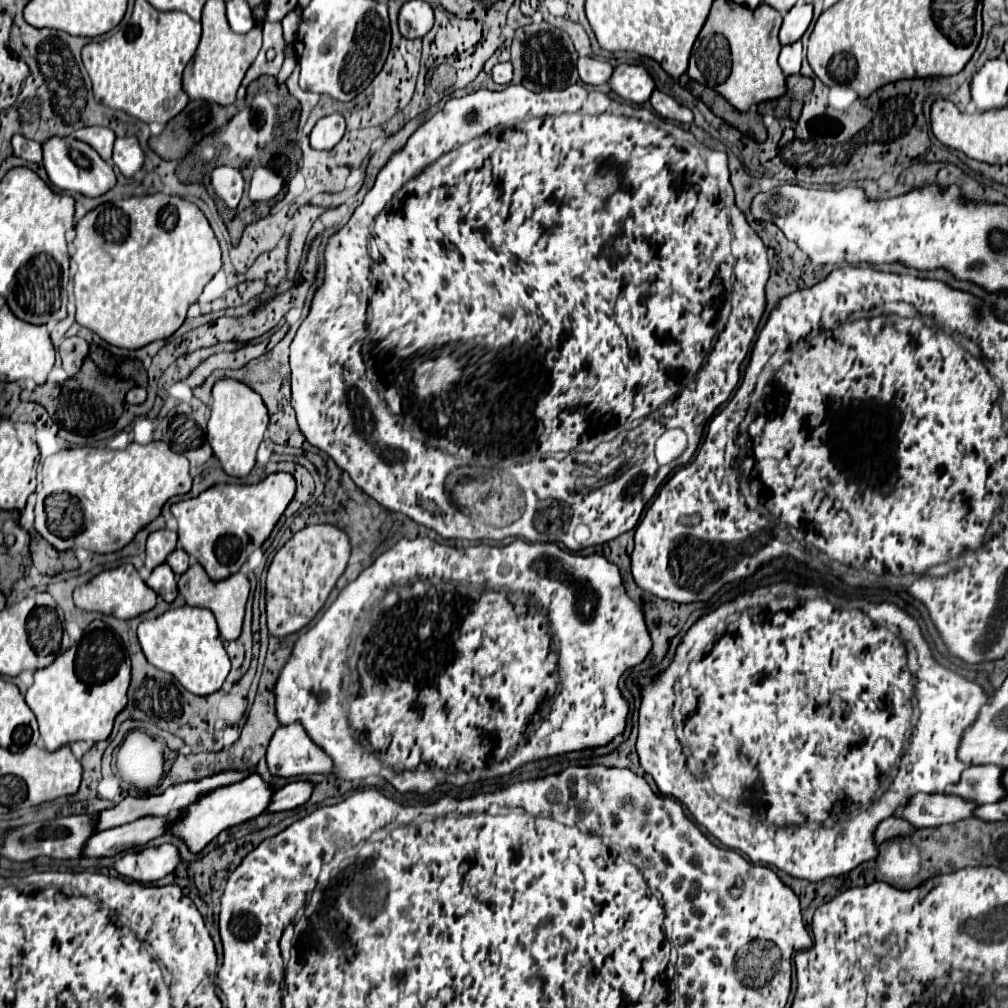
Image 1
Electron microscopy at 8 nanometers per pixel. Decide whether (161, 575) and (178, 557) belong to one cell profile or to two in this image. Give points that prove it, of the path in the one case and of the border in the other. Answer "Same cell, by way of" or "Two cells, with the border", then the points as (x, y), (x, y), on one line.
Two cells, with the border (166, 561), (170, 565), (172, 572), (174, 572), (179, 581)

